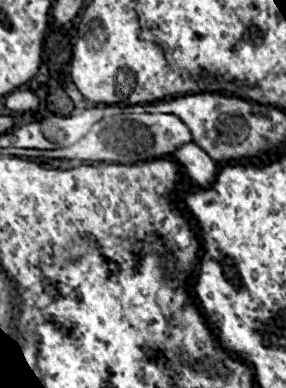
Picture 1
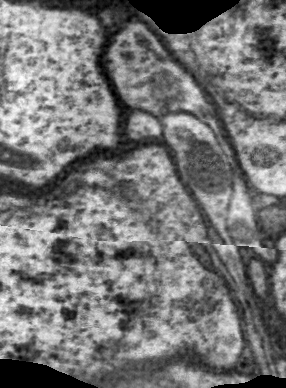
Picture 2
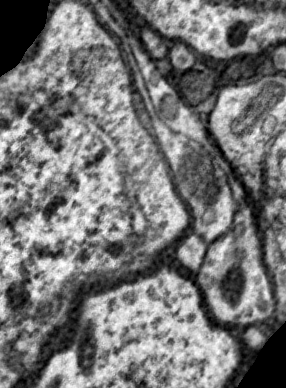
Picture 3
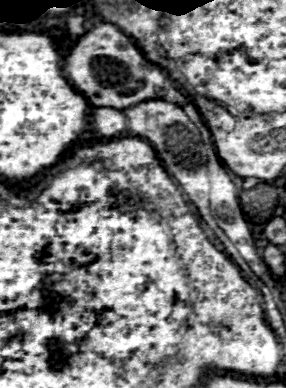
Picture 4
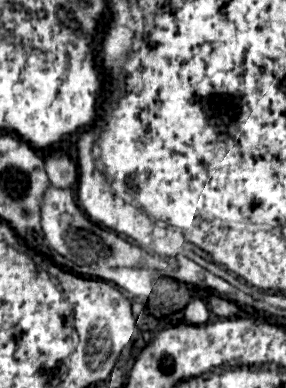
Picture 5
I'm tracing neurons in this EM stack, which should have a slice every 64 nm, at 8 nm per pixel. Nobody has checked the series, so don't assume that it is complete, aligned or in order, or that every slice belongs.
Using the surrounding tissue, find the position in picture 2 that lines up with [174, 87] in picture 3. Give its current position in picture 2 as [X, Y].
[259, 235]

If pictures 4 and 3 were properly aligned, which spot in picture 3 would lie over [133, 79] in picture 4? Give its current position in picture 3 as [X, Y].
[237, 260]

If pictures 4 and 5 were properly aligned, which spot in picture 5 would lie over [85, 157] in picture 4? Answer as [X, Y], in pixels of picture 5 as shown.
[97, 151]

